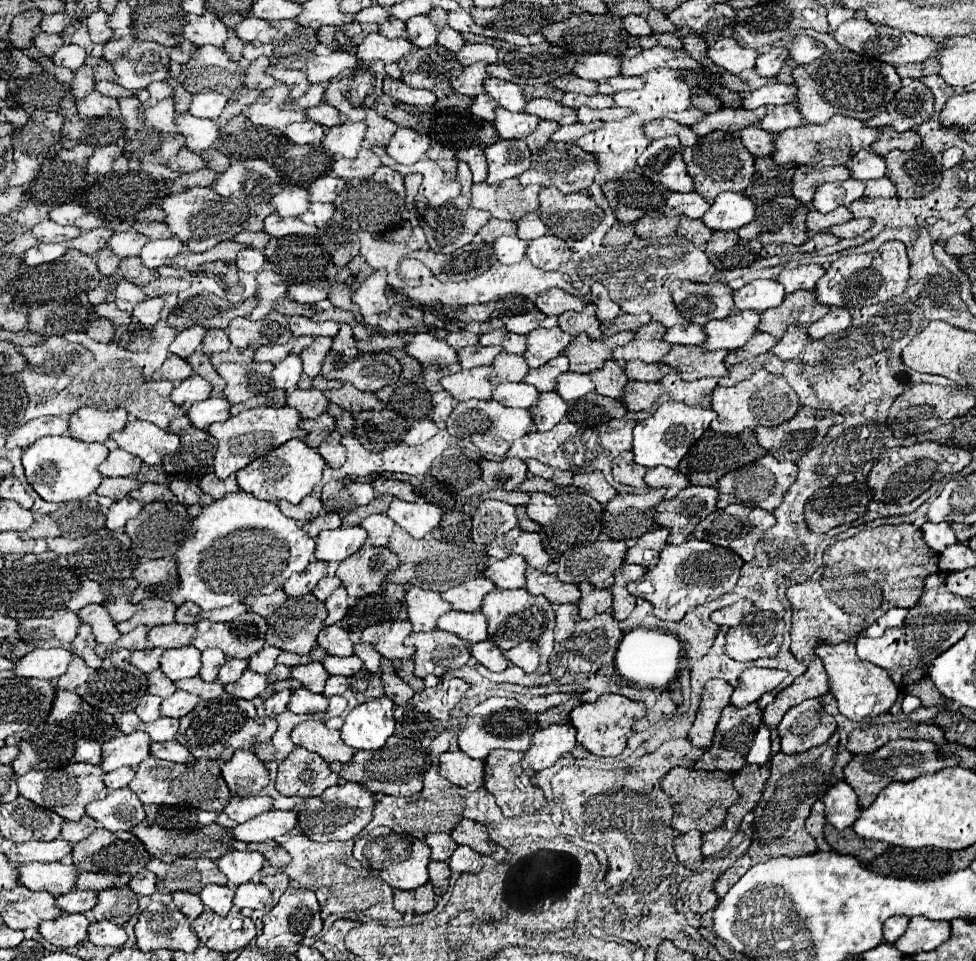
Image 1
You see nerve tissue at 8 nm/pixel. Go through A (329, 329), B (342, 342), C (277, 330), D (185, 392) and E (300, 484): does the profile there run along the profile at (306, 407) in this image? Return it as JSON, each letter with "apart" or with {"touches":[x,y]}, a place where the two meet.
{"A":"apart","B":"apart","C":"apart","D":"apart","E":"apart"}

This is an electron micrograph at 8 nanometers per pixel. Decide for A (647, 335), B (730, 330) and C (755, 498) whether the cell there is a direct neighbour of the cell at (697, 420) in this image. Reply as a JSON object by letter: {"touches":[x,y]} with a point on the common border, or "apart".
{"A":"apart","B":"apart","C":"apart"}

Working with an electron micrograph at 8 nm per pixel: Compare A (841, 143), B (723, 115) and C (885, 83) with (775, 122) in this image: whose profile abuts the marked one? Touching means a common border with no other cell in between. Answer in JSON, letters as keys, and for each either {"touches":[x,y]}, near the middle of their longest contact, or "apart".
{"A":{"touches":[790,127]},"B":{"touches":[763,117]},"C":{"touches":[799,112]}}

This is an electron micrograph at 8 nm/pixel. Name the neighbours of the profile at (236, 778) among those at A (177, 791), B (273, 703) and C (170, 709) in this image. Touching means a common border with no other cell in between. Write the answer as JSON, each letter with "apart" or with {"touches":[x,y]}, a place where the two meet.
{"A":{"touches":[224,780]},"B":"apart","C":"apart"}

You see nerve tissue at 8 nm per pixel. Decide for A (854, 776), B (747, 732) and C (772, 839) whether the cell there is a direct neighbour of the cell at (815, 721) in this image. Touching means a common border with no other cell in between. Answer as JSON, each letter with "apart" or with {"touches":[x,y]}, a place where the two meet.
{"A":"apart","B":"apart","C":{"touches":[809,749]}}

